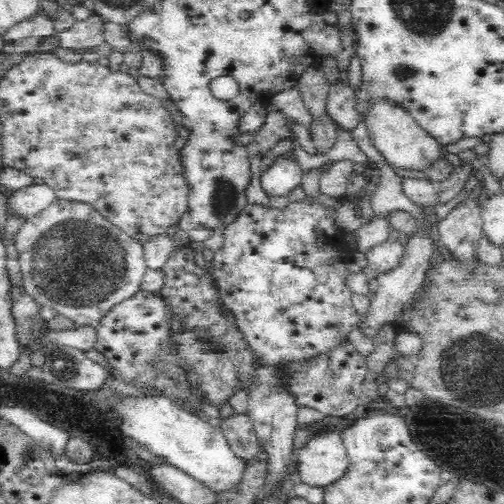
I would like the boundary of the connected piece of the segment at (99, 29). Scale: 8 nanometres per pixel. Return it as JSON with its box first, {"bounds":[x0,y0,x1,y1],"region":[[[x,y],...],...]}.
{"bounds":[55,14,105,52],"region":[[[91,14],[87,19],[77,21],[67,30],[55,31],[58,36],[58,46],[76,52],[96,50],[105,42],[102,18],[98,14]]]}

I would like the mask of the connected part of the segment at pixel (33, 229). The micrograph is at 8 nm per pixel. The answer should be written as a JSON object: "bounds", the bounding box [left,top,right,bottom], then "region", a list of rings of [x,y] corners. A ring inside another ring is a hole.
{"bounds":[13,198,147,327],"region":[[[58,198],[39,215],[26,220],[13,237],[13,248],[18,252],[23,290],[27,296],[41,308],[49,307],[64,315],[76,326],[97,327],[116,304],[129,300],[140,291],[140,284],[147,270],[142,244],[108,222],[89,204]]]}

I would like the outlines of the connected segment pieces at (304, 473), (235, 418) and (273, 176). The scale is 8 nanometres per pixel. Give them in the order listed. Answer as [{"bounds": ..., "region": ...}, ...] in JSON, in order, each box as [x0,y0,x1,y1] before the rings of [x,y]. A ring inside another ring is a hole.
[{"bounds":[294,431,349,488],"region":[[[338,431],[310,435],[300,445],[294,462],[298,482],[322,488],[340,480],[348,465],[349,458]]]},{"bounds":[220,411,260,466],"region":[[[232,411],[226,419],[221,419],[220,427],[228,448],[238,459],[244,461],[244,466],[255,460],[258,450],[260,450],[259,438],[255,431],[255,424],[247,413],[235,413]]]},{"bounds":[260,155,302,196],"region":[[[282,155],[261,174],[260,186],[268,196],[288,196],[288,192],[300,186],[302,174],[296,158]]]}]

